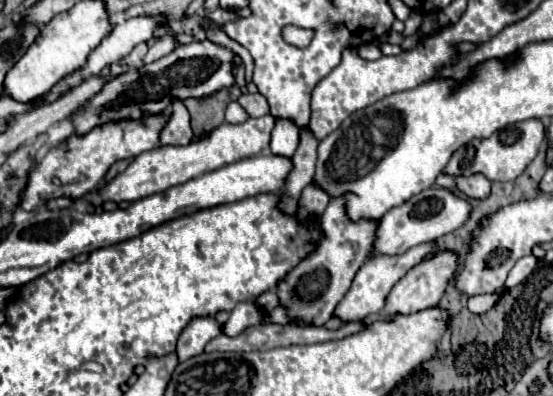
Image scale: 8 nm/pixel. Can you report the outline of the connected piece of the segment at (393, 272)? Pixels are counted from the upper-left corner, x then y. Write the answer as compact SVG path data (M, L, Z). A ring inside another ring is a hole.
M426 242L420 246L414 246L412 250L406 250L404 254L396 254L396 256L386 256L386 254L376 254L372 260L368 260L356 274L350 290L344 294L344 298L340 300L340 306L336 306L334 314L338 318L342 318L344 322L354 322L354 320L364 320L370 314L380 314L384 310L386 298L390 294L390 290L396 286L396 282L408 272L412 270L416 264L420 264L432 250L436 248L436 242Z

